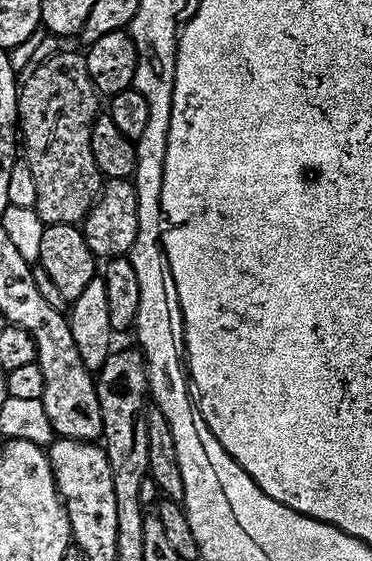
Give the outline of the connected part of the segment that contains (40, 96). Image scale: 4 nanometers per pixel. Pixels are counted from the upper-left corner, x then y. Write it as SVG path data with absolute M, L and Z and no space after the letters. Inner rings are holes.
M60 49L48 60L33 66L19 84L16 101L18 135L22 140L23 158L30 173L34 173L34 189L38 192L35 209L46 225L79 224L92 208L96 196L100 194L102 176L98 165L94 165L94 153L90 150L90 129L101 110L100 102L101 96L90 81L90 73L86 69L86 61L81 52Z

